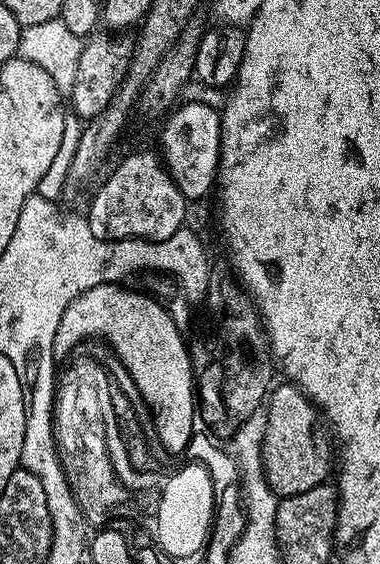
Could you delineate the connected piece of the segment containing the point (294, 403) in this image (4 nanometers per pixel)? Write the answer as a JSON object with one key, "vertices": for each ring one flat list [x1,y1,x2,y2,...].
{"vertices":[[284,383,278,388,276,385,267,397,265,441,259,445,265,481,281,498,303,494,326,483,335,468,334,445,317,445,317,405,296,384]]}

